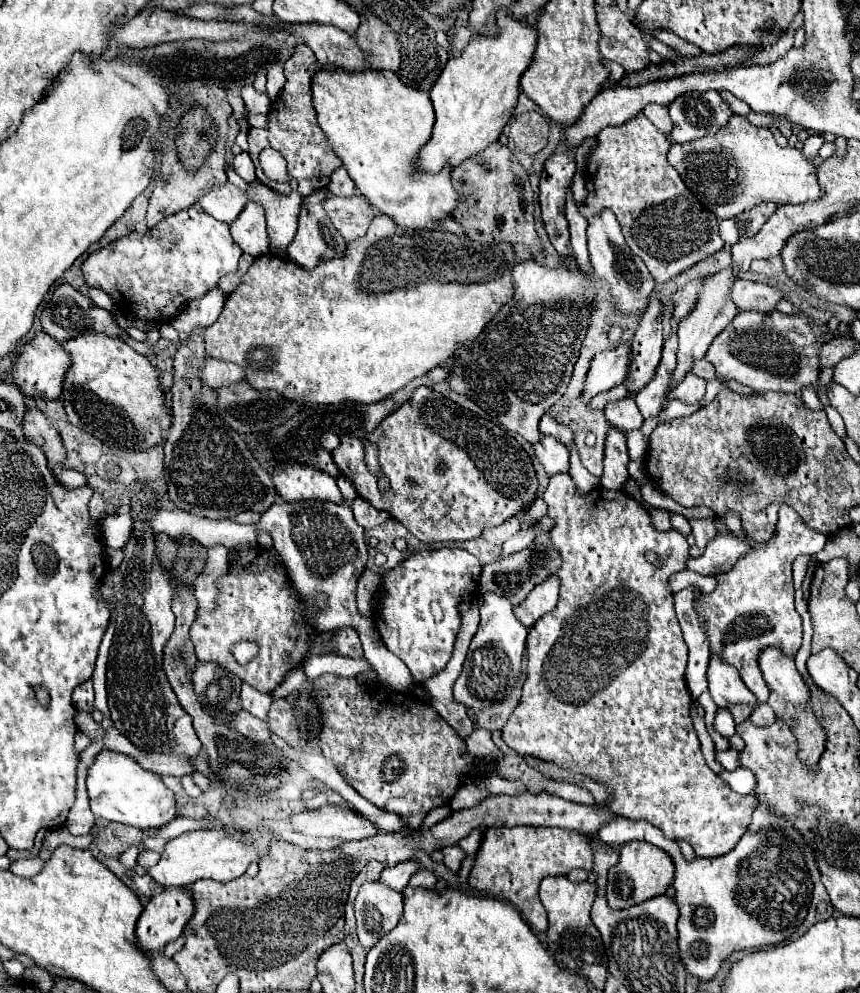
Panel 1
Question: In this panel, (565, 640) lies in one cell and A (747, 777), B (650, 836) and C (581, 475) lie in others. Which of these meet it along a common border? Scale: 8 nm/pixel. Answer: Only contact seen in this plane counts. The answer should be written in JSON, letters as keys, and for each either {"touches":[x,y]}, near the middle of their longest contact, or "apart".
{"A":{"touches":[731,788]},"B":{"touches":[650,824]},"C":{"touches":[578,487]}}

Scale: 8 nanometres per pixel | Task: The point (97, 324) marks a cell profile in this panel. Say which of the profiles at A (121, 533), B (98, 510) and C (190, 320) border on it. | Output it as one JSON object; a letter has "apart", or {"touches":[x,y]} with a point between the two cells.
{"A":"apart","B":"apart","C":"apart"}

